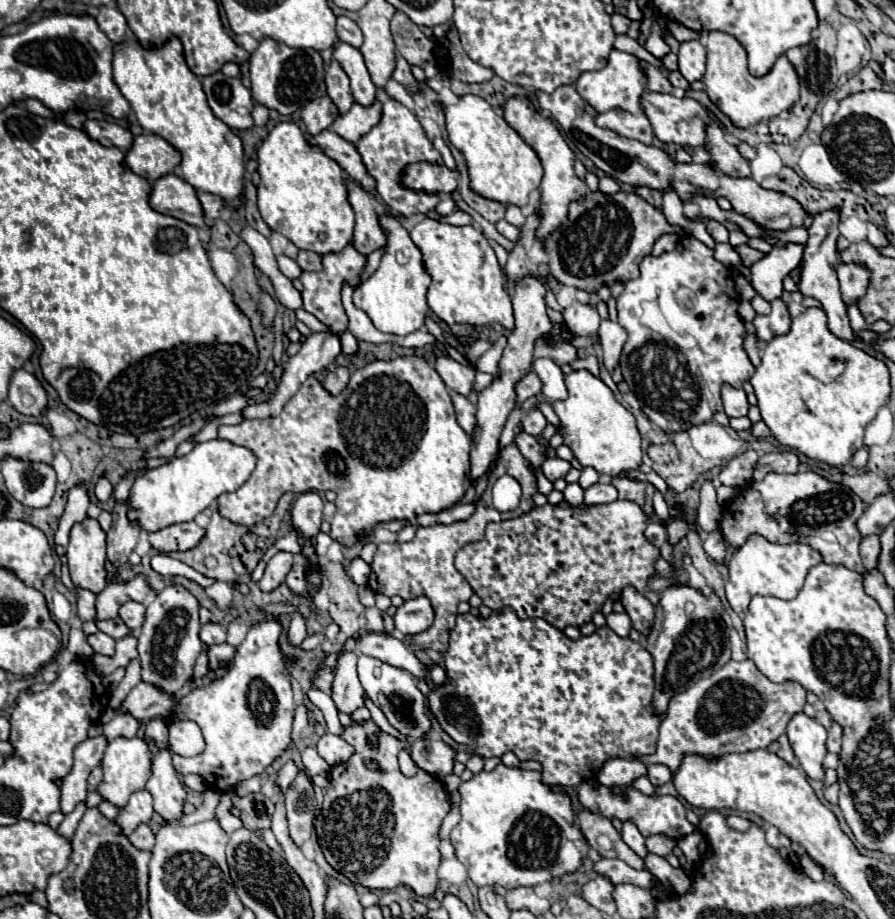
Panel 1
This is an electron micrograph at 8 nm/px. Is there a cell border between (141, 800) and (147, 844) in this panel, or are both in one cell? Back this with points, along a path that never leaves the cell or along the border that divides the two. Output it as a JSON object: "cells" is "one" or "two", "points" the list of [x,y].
{"cells":"two","points":[[129,836],[136,830],[136,827],[138,827],[140,823],[152,824]]}

